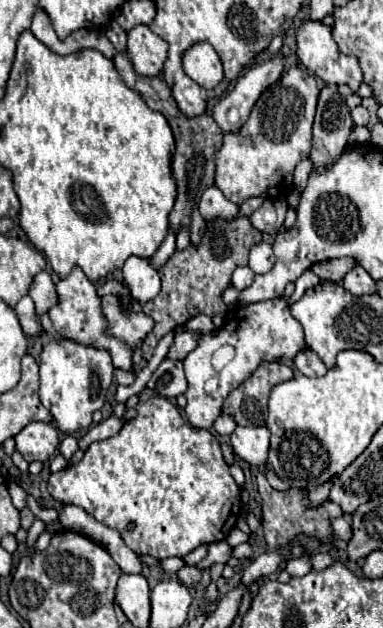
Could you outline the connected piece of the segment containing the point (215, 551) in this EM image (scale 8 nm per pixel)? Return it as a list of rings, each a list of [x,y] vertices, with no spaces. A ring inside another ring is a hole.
[[[219,541],[219,543],[211,543],[209,545],[209,553],[203,561],[199,561],[195,567],[197,569],[209,569],[213,563],[227,563],[231,557],[231,547],[227,541]]]

